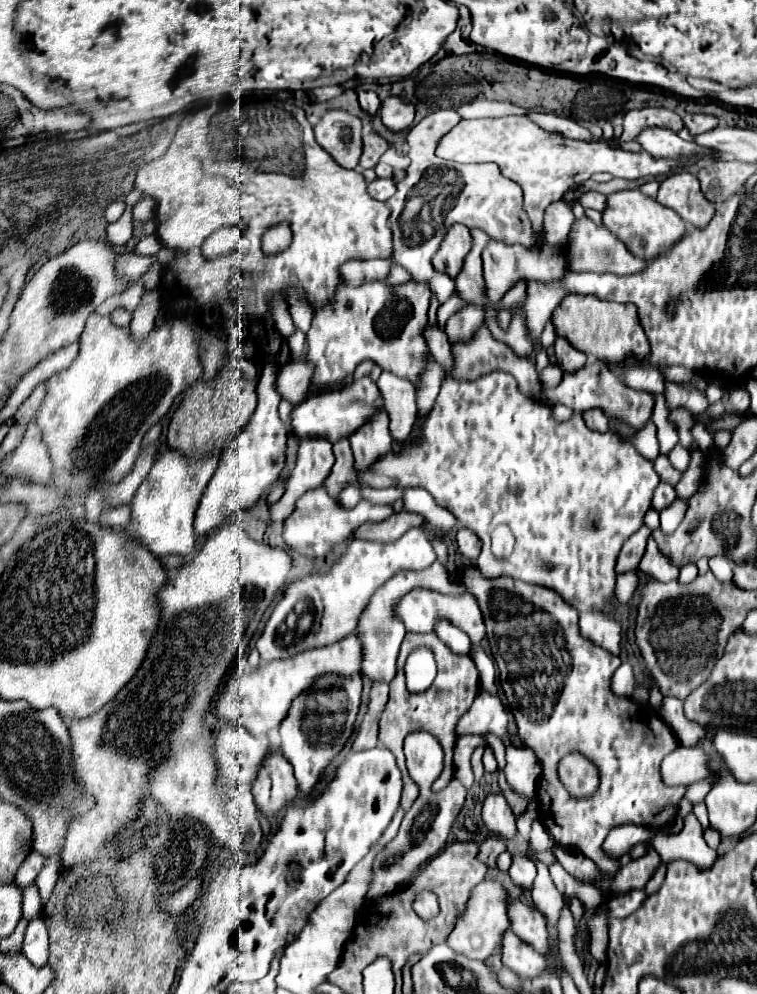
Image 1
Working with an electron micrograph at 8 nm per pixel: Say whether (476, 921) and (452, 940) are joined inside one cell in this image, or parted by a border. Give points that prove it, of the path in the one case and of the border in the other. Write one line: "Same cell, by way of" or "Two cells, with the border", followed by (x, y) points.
Same cell, by way of (465, 932)

